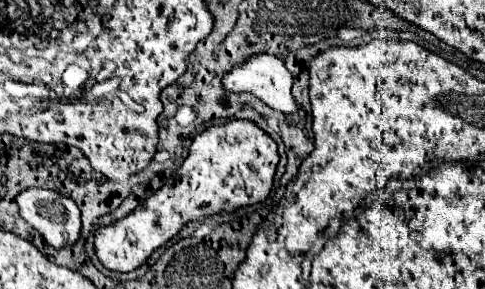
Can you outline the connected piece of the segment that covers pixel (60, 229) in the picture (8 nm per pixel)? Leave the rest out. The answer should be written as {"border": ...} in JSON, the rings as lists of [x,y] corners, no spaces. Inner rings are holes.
{"border":[[[26,189],[16,197],[16,203],[20,207],[20,217],[30,223],[54,249],[62,249],[66,245],[74,245],[80,239],[80,229],[82,229],[82,221],[80,221],[80,209],[78,205],[70,199],[64,197],[56,191],[50,189]]]}

